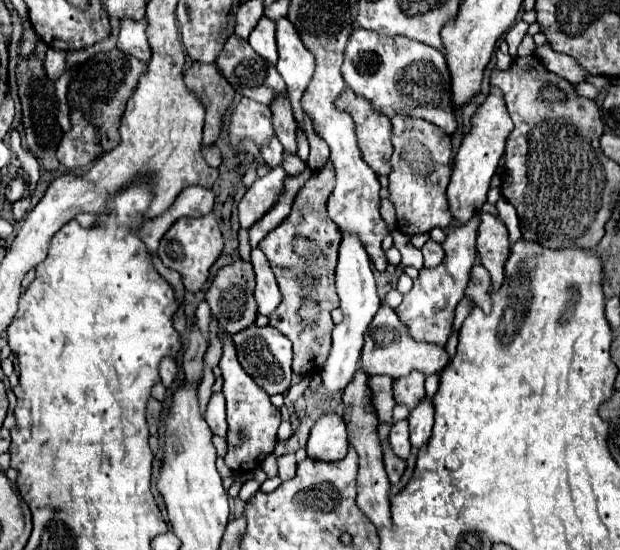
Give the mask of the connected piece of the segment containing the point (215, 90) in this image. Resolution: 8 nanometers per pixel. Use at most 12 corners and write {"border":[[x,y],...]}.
{"border":[[195,62],[187,86],[207,108],[203,146],[215,144],[233,86],[217,64]]}

